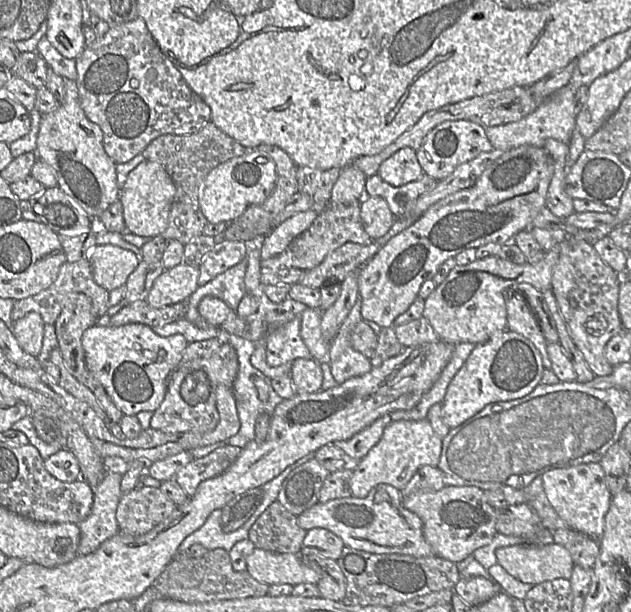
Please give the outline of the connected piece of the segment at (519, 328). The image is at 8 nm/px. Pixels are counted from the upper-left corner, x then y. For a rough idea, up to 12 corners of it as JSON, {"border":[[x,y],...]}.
{"border":[[507,291],[507,329],[530,340],[551,369],[548,342],[525,297]]}

